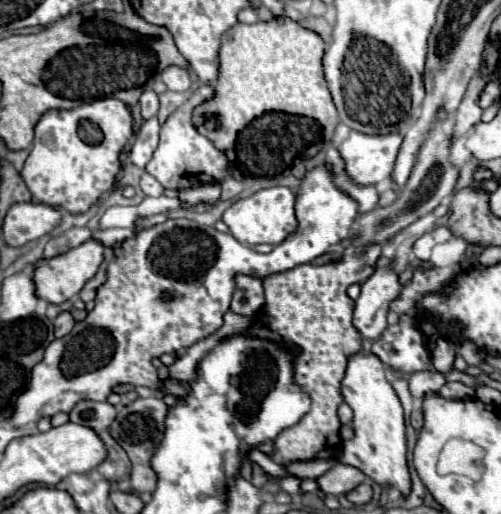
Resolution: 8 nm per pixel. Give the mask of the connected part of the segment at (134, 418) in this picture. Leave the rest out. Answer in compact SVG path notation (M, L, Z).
M136 399L130 405L118 407L118 415L114 419L114 423L110 425L110 435L114 435L116 443L128 453L130 463L132 463L132 471L130 471L130 483L132 489L136 493L144 493L144 491L154 491L156 487L156 475L150 467L150 457L156 451L156 443L158 439L162 439L164 433L164 417L166 417L166 403L160 403L160 399Z

